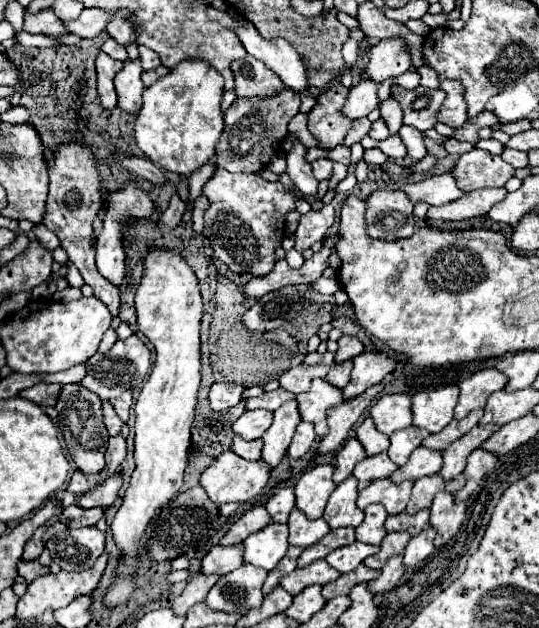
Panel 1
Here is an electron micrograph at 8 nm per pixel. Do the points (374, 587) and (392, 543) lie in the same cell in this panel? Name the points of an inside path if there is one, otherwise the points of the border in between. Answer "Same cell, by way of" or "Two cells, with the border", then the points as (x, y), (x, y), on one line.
Two cells, with the border (380, 571), (383, 569), (383, 566), (387, 563), (387, 560), (389, 560), (389, 558), (395, 557), (396, 555), (402, 555)

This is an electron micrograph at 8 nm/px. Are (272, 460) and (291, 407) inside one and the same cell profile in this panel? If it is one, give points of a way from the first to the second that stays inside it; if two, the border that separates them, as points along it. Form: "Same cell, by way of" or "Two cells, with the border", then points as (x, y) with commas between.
Same cell, by way of (274, 431)

